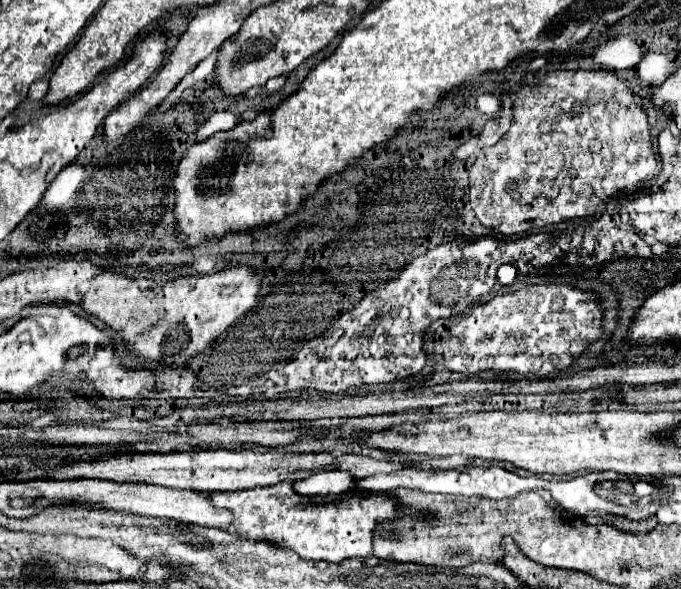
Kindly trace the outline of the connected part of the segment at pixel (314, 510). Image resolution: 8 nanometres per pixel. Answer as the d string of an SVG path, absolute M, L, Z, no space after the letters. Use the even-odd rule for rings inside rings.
M277 483L271 487L257 487L247 491L217 491L211 493L211 503L219 509L229 509L235 519L231 533L243 539L263 539L279 547L297 551L303 559L325 559L339 563L347 557L371 555L371 531L383 519L397 517L399 505L387 495L367 491L349 491L345 495L301 497L293 491L293 483Z

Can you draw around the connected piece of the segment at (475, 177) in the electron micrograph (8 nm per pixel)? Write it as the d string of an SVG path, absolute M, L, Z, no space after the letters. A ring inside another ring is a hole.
M579 69L579 71L551 71L539 79L536 85L523 84L515 92L511 129L507 131L507 135L497 145L483 149L469 171L469 187L471 187L469 203L471 203L479 223L483 227L493 229L503 237L529 237L529 235L541 233L543 227L547 227L547 225L557 225L557 223L563 223L569 219L595 217L597 213L601 213L605 209L609 199L615 199L615 197L623 195L625 191L629 195L629 189L641 187L643 183L649 183L651 179L657 177L657 173L659 173L659 159L657 159L657 153L653 149L647 113L643 111L641 103L635 99L635 93L625 85L625 81L617 79L609 71L583 71L583 69Z

